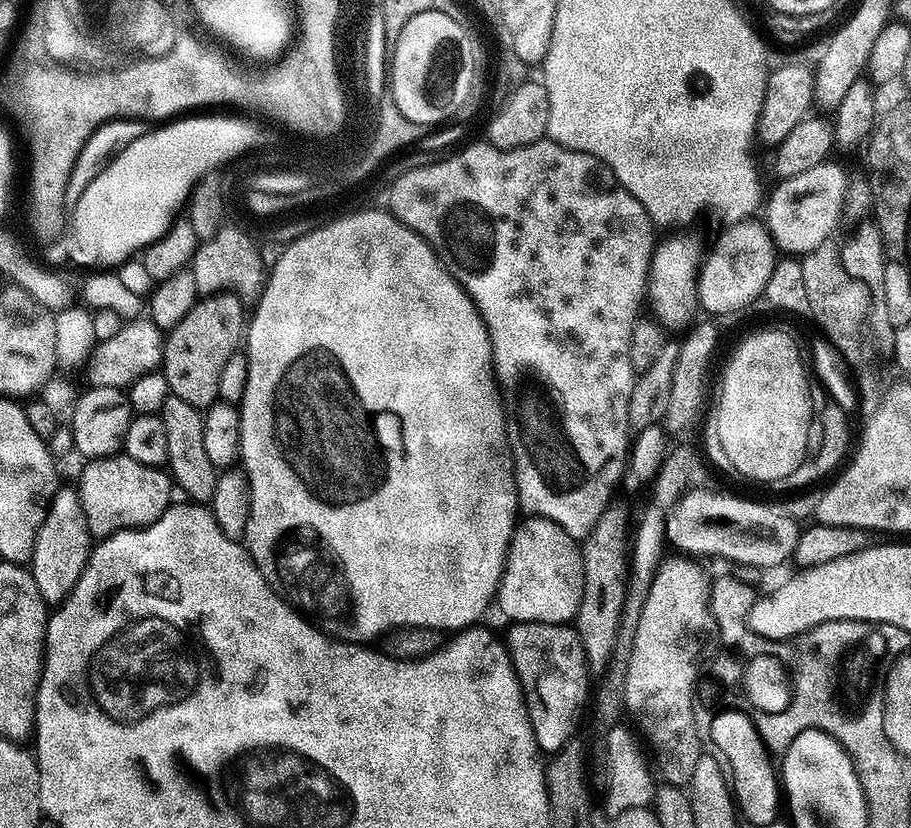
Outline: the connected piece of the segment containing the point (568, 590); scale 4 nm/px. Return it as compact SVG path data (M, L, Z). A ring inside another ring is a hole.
M528 516L517 523L508 547L508 557L504 563L504 573L498 589L498 608L505 612L509 621L546 622L547 624L568 624L575 621L576 611L584 593L584 554L581 545L573 536L566 534L562 526Z

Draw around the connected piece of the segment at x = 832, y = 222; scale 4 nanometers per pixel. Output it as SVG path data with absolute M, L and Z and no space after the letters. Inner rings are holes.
M829 158L802 174L781 179L780 185L773 190L772 197L771 192L767 197L763 219L766 221L773 245L781 253L805 254L833 239L832 231L840 224L840 215L844 212L844 199L848 196L848 172L834 161L835 159Z

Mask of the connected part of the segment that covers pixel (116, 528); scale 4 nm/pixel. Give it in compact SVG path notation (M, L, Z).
M123 454L103 456L101 460L89 459L80 476L78 491L82 498L82 506L86 514L88 529L93 537L112 536L115 532L124 532L128 528L145 528L152 524L170 506L170 486L174 483L171 475L164 468L142 466L142 462L134 462L134 458Z

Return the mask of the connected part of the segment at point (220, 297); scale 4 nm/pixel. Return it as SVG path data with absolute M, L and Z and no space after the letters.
M229 290L205 295L197 299L196 305L178 322L178 326L167 329L164 336L164 358L162 371L168 391L173 396L190 402L190 406L205 409L220 399L218 377L230 359L241 347L246 336L246 312L243 299Z

